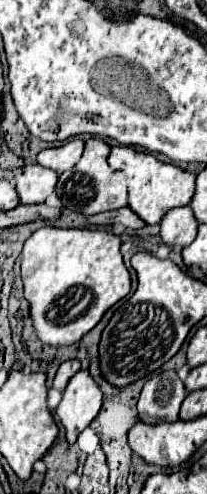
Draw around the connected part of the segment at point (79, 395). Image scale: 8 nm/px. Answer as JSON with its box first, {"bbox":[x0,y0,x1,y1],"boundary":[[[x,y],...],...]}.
{"bbox":[55,370,103,444],"boundary":[[[87,370],[77,372],[77,376],[69,380],[55,410],[65,426],[65,438],[69,444],[75,444],[77,436],[93,422],[101,408],[101,400],[103,394]]]}

